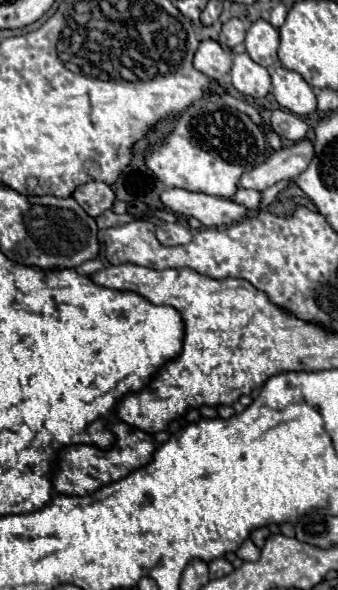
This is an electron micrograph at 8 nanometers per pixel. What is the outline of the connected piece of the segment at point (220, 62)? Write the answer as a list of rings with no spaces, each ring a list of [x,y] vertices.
[[[212,39],[202,41],[196,55],[194,55],[194,67],[208,75],[214,81],[222,81],[224,75],[230,73],[232,67],[232,57]]]

